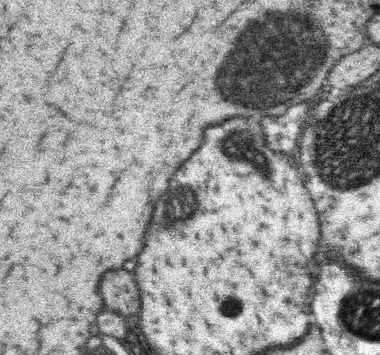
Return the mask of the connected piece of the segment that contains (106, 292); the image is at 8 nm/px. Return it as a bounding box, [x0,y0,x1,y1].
[100,269,138,315]

